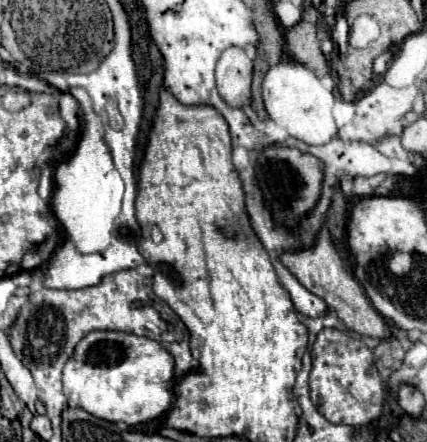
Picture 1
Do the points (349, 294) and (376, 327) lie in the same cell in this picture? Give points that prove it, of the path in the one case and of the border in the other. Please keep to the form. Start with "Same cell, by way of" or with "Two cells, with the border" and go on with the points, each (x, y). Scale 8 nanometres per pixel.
Same cell, by way of (363, 311)

